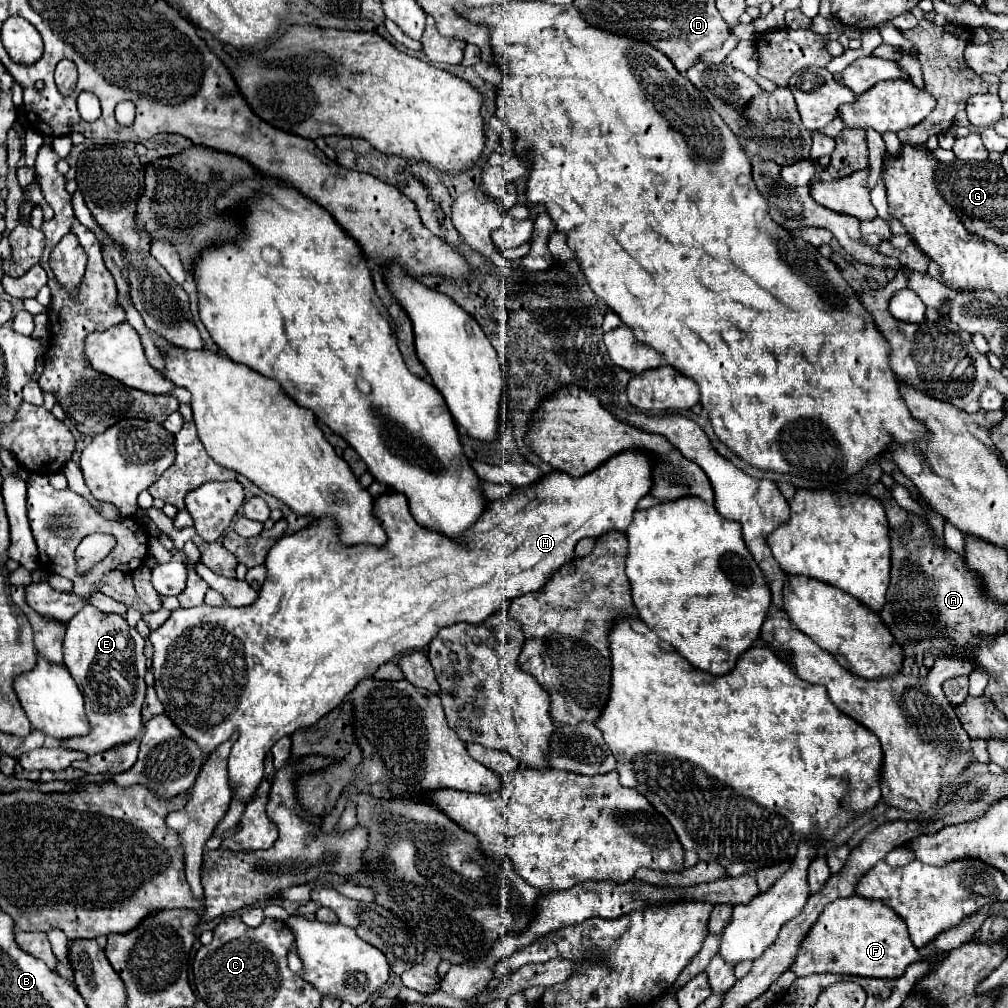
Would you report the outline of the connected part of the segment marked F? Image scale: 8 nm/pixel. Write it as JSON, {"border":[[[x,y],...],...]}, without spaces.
{"border":[[[855,894],[835,900],[821,912],[817,924],[809,930],[805,944],[801,944],[801,952],[791,970],[797,976],[839,972],[867,978],[899,978],[909,964],[919,960],[921,954],[911,944],[905,922],[887,904]]]}

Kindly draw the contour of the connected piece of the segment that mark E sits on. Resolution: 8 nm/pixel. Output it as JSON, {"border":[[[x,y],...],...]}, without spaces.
{"border":[[[85,604],[65,626],[65,668],[83,690],[91,732],[89,736],[67,740],[61,746],[81,750],[91,756],[137,740],[143,730],[141,706],[145,700],[145,640],[123,616],[105,614],[93,604]]]}

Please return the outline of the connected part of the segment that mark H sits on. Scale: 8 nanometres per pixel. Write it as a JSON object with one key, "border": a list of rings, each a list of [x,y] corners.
{"border":[[[625,452],[621,456],[613,456],[613,460],[607,460],[607,464],[603,464],[601,468],[597,468],[597,472],[589,472],[589,476],[581,476],[581,478],[573,478],[573,476],[565,476],[563,472],[551,472],[547,474],[543,480],[539,480],[537,484],[529,486],[529,488],[515,488],[515,492],[503,500],[491,500],[489,508],[485,508],[485,516],[481,516],[481,520],[477,520],[477,524],[473,526],[473,548],[461,548],[461,544],[453,544],[453,540],[449,540],[447,536],[441,536],[439,532],[429,532],[425,528],[421,528],[407,506],[405,496],[401,494],[383,494],[375,500],[375,516],[379,518],[381,526],[385,528],[389,540],[385,544],[385,548],[373,548],[373,546],[341,546],[337,542],[337,534],[335,528],[331,524],[329,518],[325,520],[317,520],[317,524],[311,524],[291,536],[283,536],[267,554],[265,566],[267,566],[267,578],[261,586],[259,598],[257,602],[253,602],[251,606],[243,606],[243,608],[231,608],[231,606],[221,606],[221,608],[213,608],[213,606],[197,606],[197,608],[179,608],[171,614],[171,618],[157,630],[151,632],[149,640],[153,644],[153,674],[155,674],[155,692],[159,696],[159,700],[165,706],[165,714],[173,720],[173,724],[187,736],[191,738],[203,752],[203,756],[207,758],[219,744],[227,742],[235,732],[239,732],[239,738],[235,740],[235,744],[231,746],[231,756],[229,756],[229,786],[233,790],[233,798],[237,802],[249,804],[255,790],[259,788],[261,780],[263,780],[263,760],[265,754],[271,750],[271,746],[283,738],[293,734],[299,728],[307,728],[311,724],[315,724],[321,716],[325,716],[327,712],[331,712],[333,708],[341,706],[347,698],[347,694],[365,678],[371,678],[375,674],[375,670],[389,662],[393,656],[405,652],[405,650],[423,650],[433,636],[439,632],[439,628],[443,626],[453,626],[457,622],[467,622],[467,624],[481,624],[485,622],[491,614],[499,612],[503,608],[505,602],[511,602],[519,596],[531,594],[531,592],[541,592],[543,586],[549,582],[549,578],[557,572],[557,568],[561,568],[561,564],[567,564],[573,558],[573,548],[581,538],[597,538],[605,532],[611,530],[627,530],[627,526],[633,520],[633,512],[637,502],[649,494],[649,456],[645,456],[645,452]]]}

